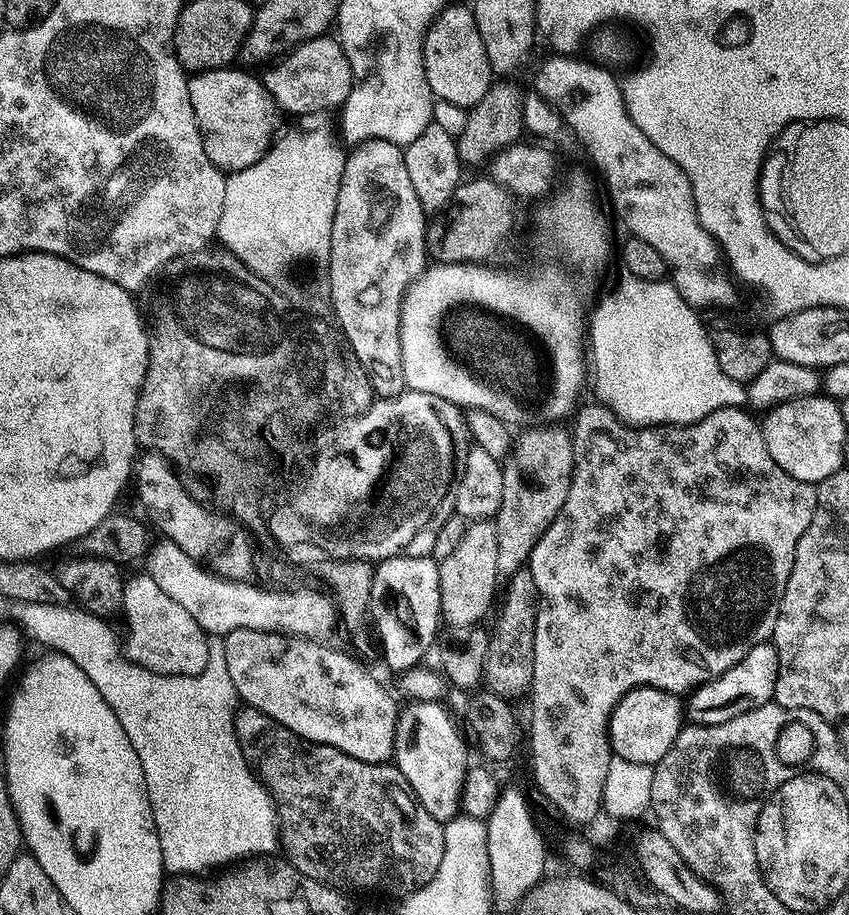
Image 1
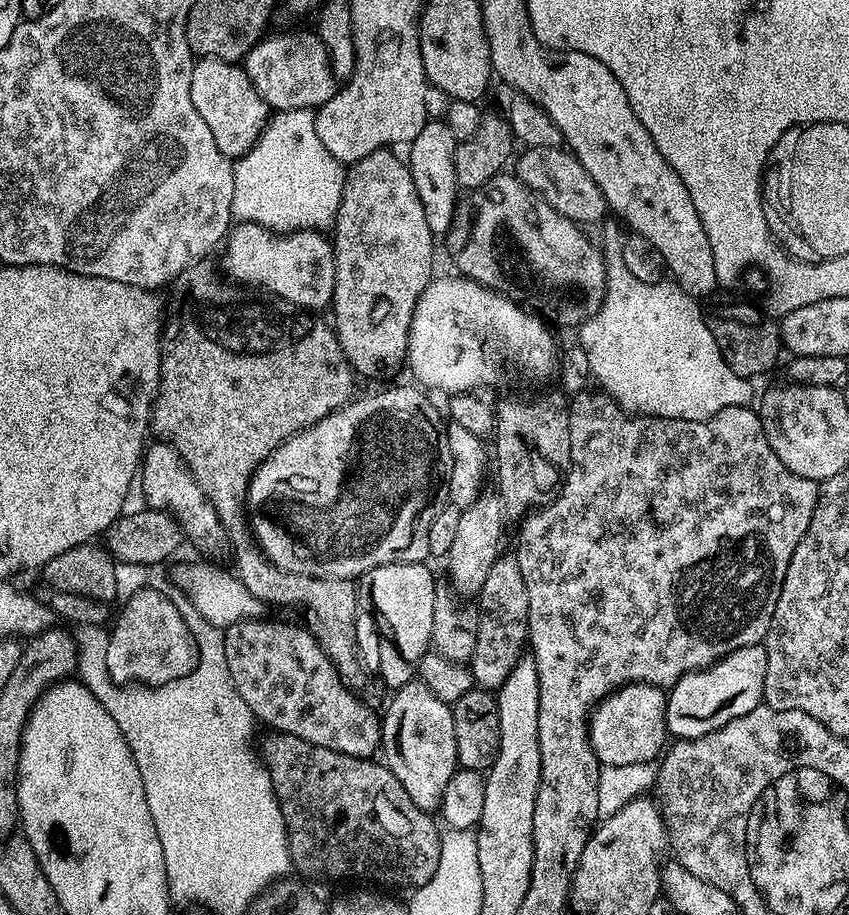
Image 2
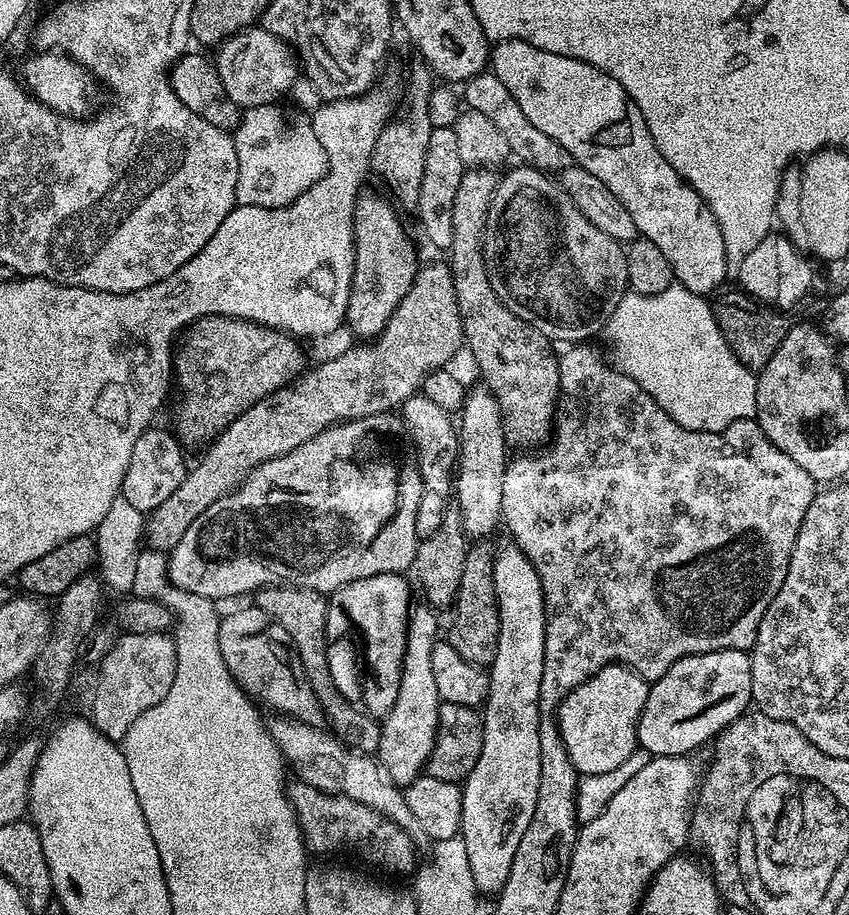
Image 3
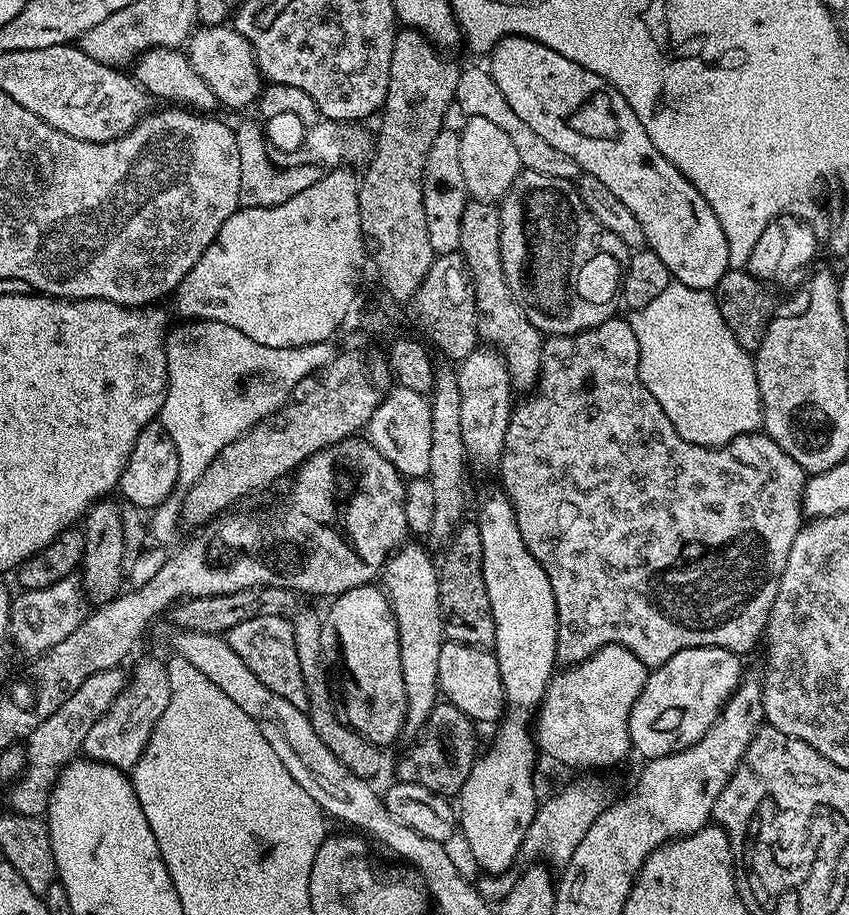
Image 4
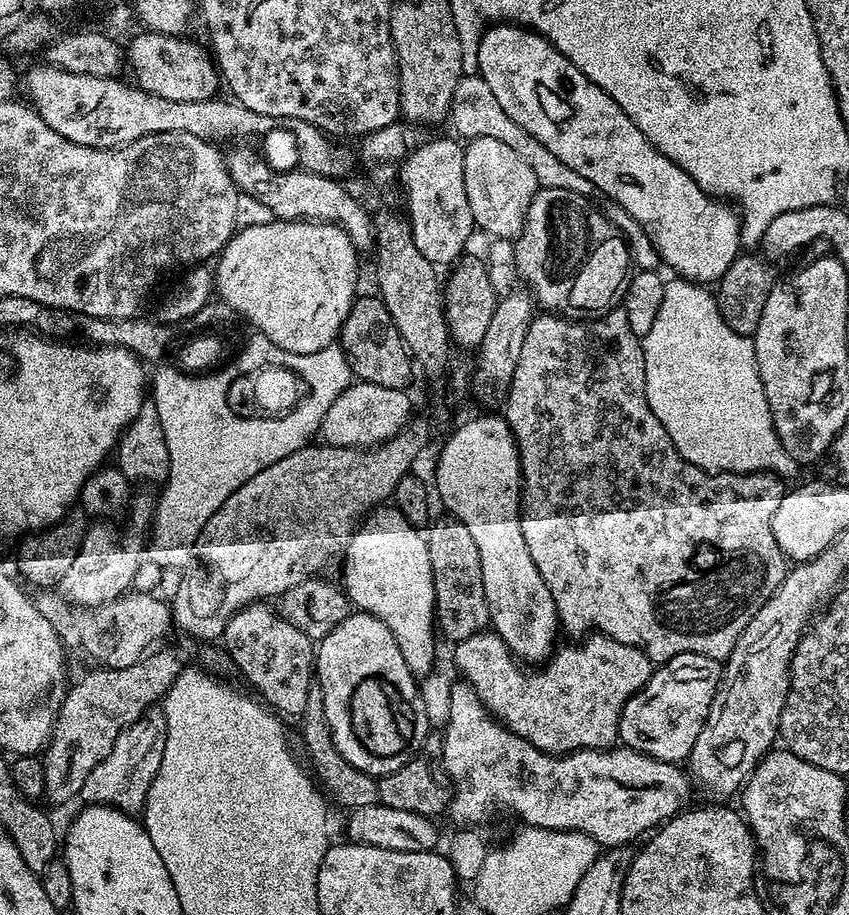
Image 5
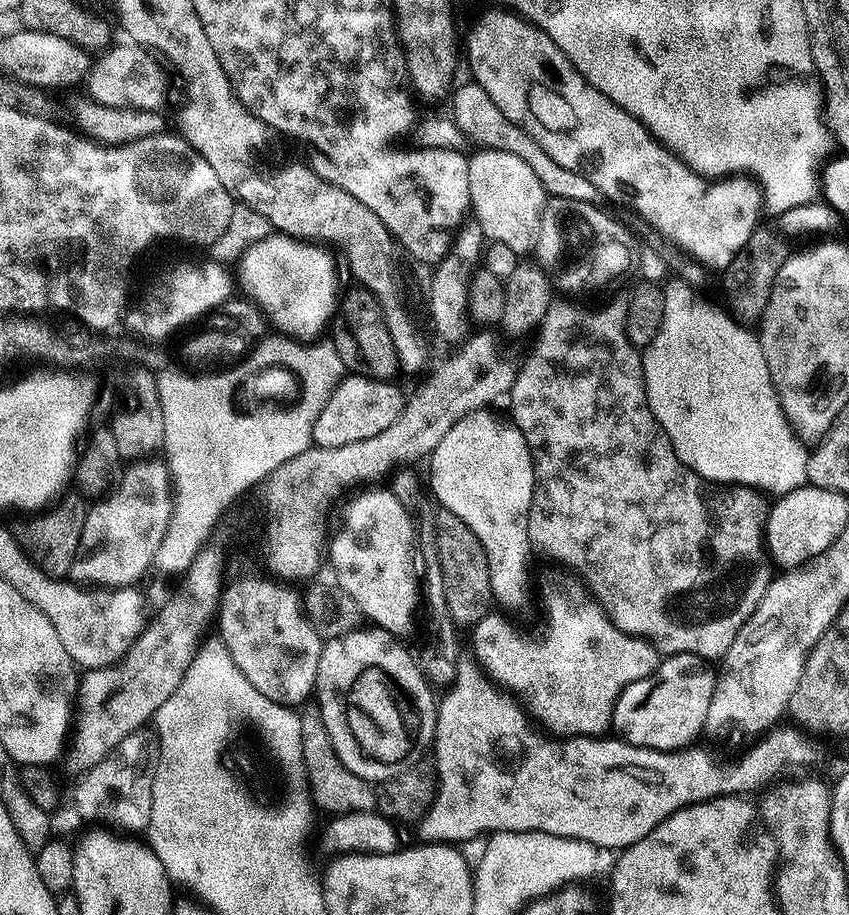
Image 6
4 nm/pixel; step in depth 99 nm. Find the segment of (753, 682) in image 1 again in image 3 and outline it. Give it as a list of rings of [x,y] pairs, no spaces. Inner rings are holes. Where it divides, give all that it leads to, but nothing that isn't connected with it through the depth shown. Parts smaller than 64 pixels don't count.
[[[731,648],[687,656],[674,662],[674,666],[670,666],[670,670],[666,670],[666,674],[649,687],[646,706],[640,715],[639,747],[652,752],[653,756],[687,756],[695,753],[699,744],[706,743],[708,739],[709,743],[719,736],[729,724],[749,711],[752,703],[752,657],[747,651]]]

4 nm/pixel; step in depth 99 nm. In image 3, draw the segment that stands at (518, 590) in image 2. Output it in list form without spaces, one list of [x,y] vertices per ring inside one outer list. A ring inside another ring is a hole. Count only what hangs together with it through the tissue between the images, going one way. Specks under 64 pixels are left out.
[[[476,542],[468,549],[462,566],[462,582],[456,595],[454,611],[451,613],[452,629],[446,636],[447,643],[452,644],[454,650],[458,650],[463,660],[481,666],[491,665],[500,642],[500,607],[496,605],[492,565],[494,552],[486,545],[484,542]]]

